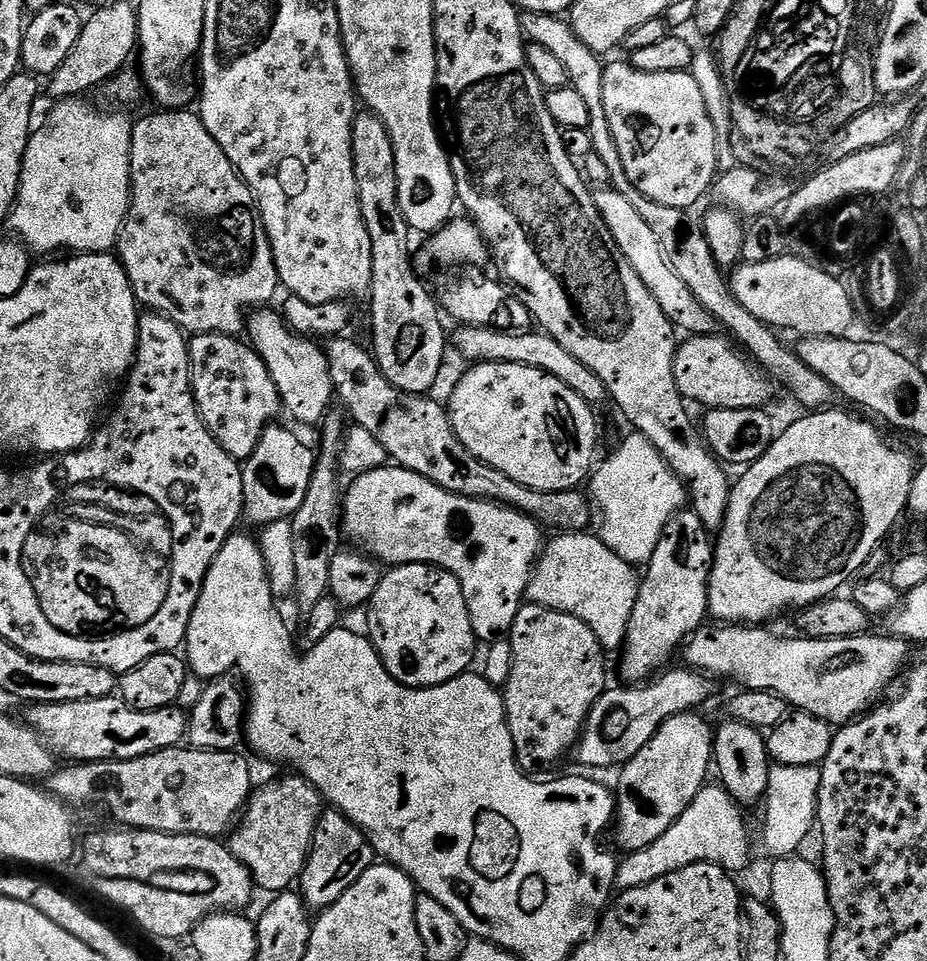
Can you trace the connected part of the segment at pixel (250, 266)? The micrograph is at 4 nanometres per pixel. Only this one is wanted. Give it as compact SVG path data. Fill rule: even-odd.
M156 110L153 116L133 123L130 174L132 197L120 228L118 259L128 271L137 301L145 309L168 316L185 333L221 332L239 337L250 310L265 307L281 287L256 193L249 190L192 110Z

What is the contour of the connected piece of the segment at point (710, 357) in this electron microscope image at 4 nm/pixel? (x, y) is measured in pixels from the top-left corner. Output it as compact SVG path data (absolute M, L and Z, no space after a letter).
M692 334L686 340L685 344L683 341L677 347L674 358L674 382L678 382L678 390L685 401L697 400L698 403L705 404L703 407L708 410L768 406L772 400L773 381L763 368L740 353L735 343L720 334Z

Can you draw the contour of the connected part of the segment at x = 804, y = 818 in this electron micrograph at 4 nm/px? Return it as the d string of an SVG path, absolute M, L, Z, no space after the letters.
M782 766L769 767L768 789L762 801L764 808L764 844L772 858L795 856L801 851L804 839L813 835L818 806L818 786L822 774L817 766Z

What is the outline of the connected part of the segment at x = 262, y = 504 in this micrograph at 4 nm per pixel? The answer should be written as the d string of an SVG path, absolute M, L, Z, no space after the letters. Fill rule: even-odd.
M265 428L254 454L242 464L242 490L244 491L245 521L267 526L279 520L288 520L302 506L310 478L318 459L288 428Z

